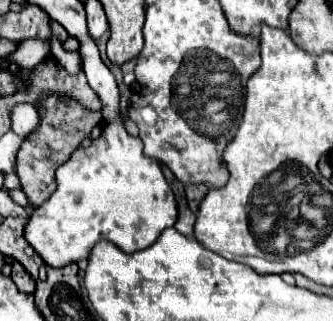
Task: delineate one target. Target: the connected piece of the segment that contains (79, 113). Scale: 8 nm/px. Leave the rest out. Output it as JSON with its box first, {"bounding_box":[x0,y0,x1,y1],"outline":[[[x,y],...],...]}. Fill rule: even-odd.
{"bounding_box":[17,94,103,206],"outline":[[[49,94],[49,98],[41,98],[35,104],[39,112],[39,126],[23,140],[17,152],[17,176],[21,180],[21,190],[27,194],[29,206],[41,206],[55,190],[55,168],[65,164],[69,156],[77,150],[77,146],[91,134],[91,130],[103,120],[101,112],[91,112],[83,108],[75,100],[65,100],[57,94]]]}

